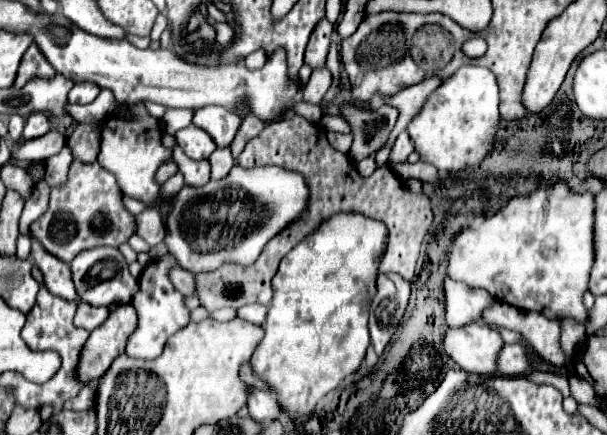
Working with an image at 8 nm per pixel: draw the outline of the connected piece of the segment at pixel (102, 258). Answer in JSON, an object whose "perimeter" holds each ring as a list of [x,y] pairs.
{"perimeter":[[[100,246],[100,248],[84,250],[72,260],[70,268],[72,268],[72,280],[76,284],[76,292],[78,292],[80,300],[88,302],[92,306],[110,306],[114,302],[128,304],[140,292],[138,280],[130,274],[128,262],[116,248]]]}

